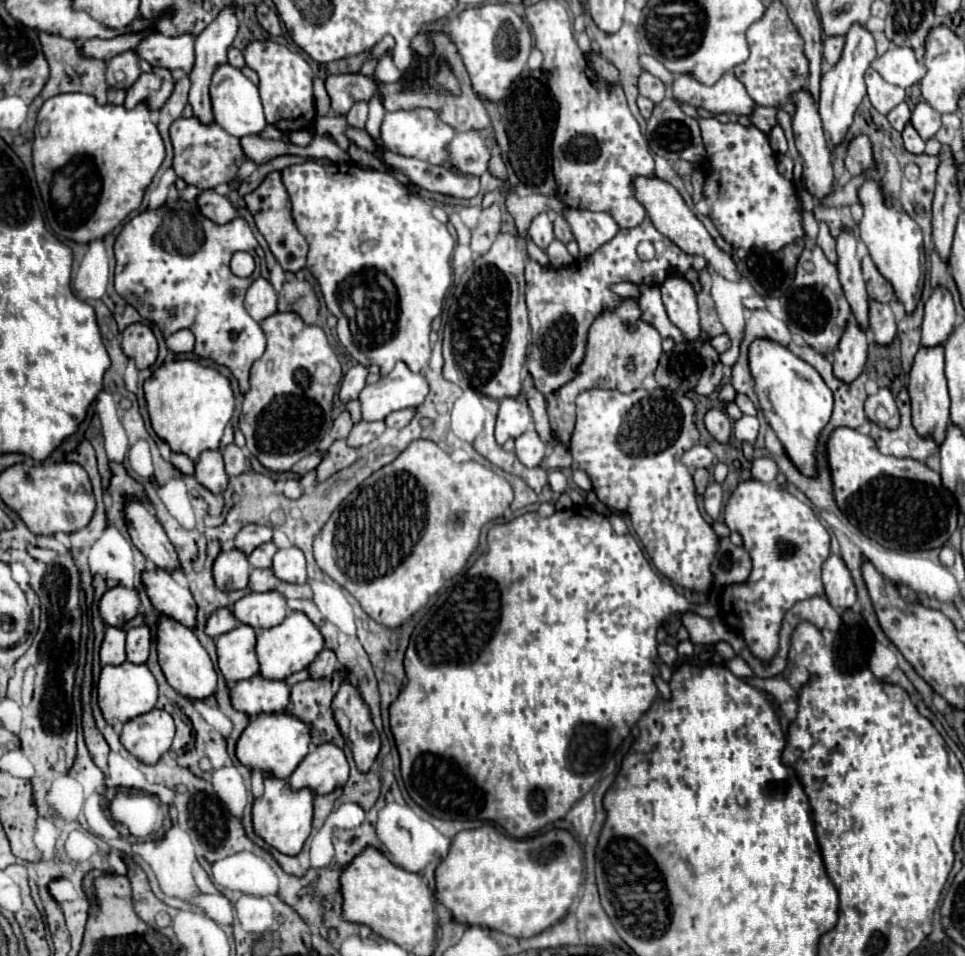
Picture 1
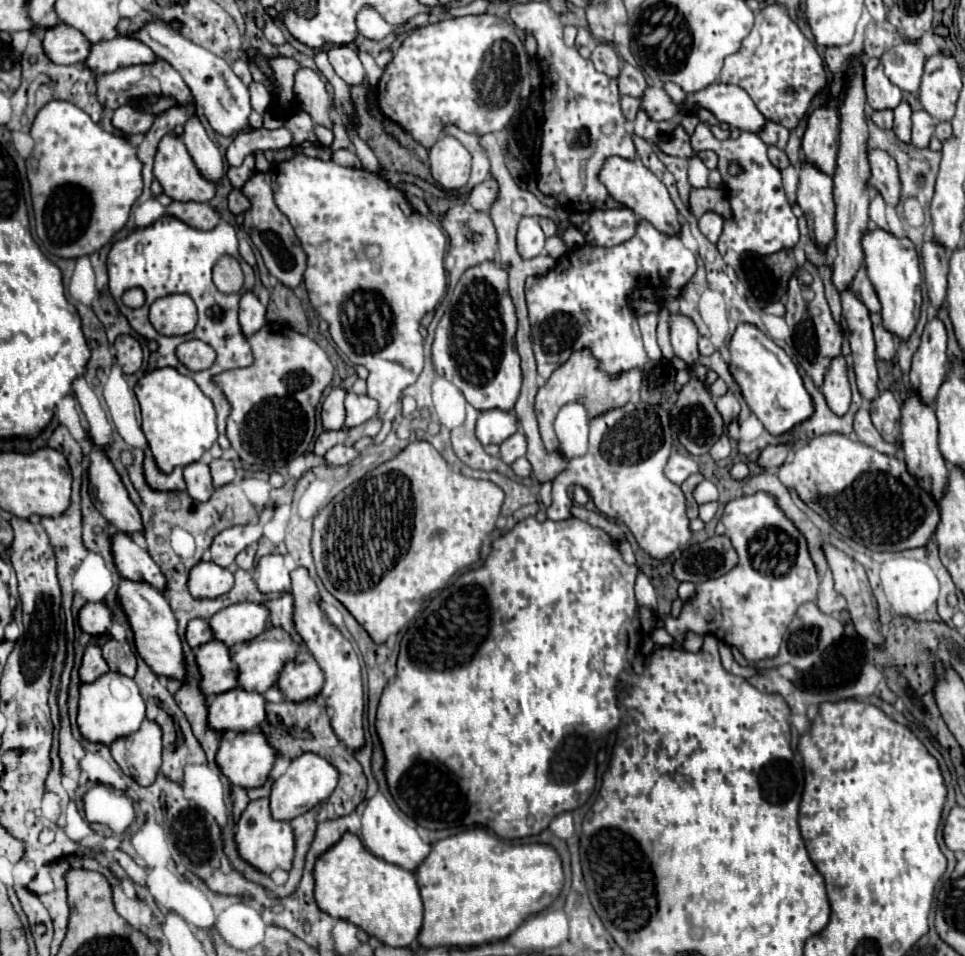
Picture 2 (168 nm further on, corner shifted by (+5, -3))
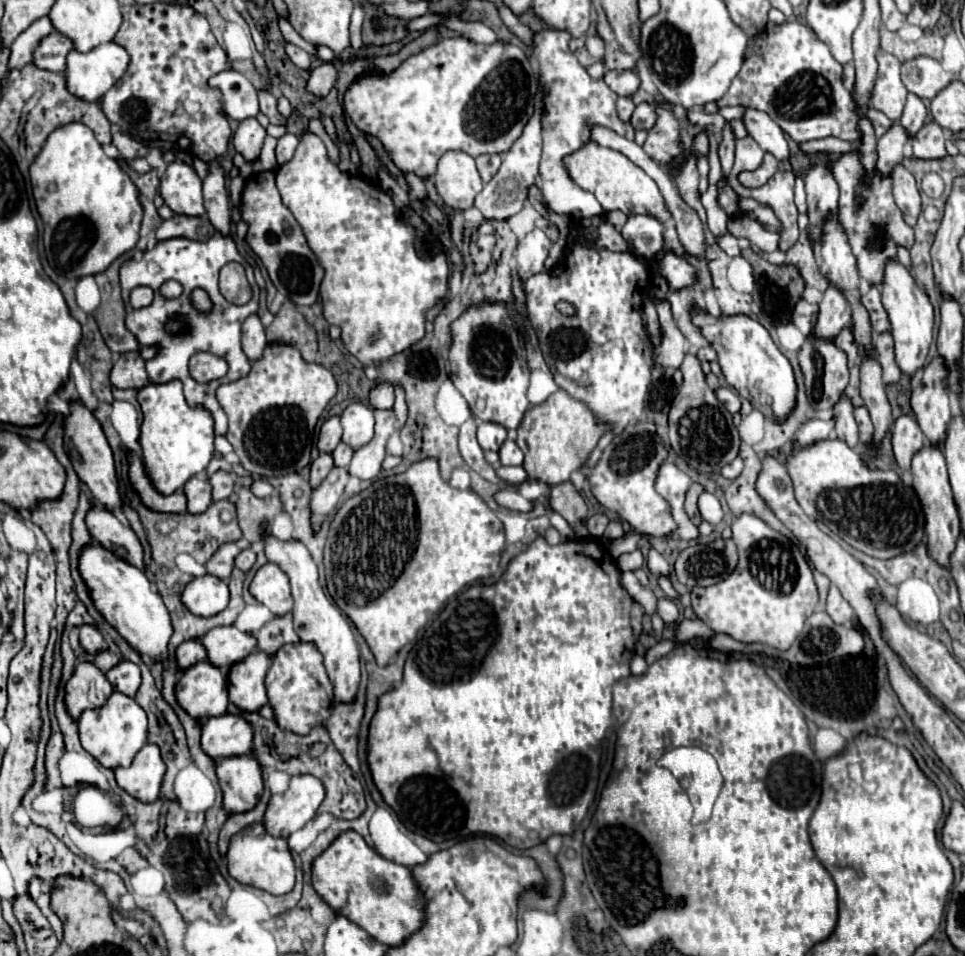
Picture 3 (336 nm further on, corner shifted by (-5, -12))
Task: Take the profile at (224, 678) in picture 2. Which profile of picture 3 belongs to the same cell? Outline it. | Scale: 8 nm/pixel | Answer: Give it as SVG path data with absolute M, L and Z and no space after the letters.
M208 661L186 669L174 689L178 705L194 719L224 715L228 707L228 679Z

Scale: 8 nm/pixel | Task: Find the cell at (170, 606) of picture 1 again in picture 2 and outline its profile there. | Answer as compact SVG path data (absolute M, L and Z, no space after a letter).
M114 534L112 536L112 552L116 560L116 568L122 574L122 578L132 582L148 582L156 590L164 592L164 586L168 586L162 570L156 566L156 562L150 558L148 552L142 552L142 548L128 536L128 534Z

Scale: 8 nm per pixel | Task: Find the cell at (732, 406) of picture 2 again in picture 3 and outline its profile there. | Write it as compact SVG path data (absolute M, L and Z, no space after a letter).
M720 387L716 389L716 397L724 403L724 407L730 411L730 413L738 413L740 411L740 397L734 389L730 387Z

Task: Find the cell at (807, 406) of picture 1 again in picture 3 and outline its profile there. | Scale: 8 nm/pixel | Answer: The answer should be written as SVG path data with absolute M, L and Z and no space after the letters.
M694 307L692 319L706 341L714 347L726 383L758 407L766 417L776 421L786 419L790 409L796 405L796 381L790 361L778 351L770 333L748 315L714 317L708 311Z

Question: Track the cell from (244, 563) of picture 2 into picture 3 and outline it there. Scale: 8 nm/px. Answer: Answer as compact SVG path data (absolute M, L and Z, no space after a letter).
M244 549L244 551L240 551L240 553L238 553L238 559L236 559L234 563L236 563L236 567L238 567L238 569L248 571L248 569L254 565L254 561L256 561L256 553L254 553L254 551L250 551L250 549Z

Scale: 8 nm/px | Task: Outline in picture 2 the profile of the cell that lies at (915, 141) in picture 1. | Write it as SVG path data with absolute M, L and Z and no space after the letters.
M900 102L898 108L894 108L894 134L902 140L902 142L910 142L910 106L906 102Z

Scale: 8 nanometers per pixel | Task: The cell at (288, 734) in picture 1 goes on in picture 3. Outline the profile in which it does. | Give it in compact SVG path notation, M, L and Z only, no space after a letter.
M252 755L224 757L216 763L216 777L228 815L250 811L262 795L262 771Z

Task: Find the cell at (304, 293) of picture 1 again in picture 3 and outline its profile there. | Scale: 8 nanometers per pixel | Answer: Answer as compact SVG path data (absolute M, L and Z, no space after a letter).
M286 301L274 315L274 321L266 329L266 337L270 343L286 343L296 347L306 363L312 363L316 357L316 331L306 323L292 301Z

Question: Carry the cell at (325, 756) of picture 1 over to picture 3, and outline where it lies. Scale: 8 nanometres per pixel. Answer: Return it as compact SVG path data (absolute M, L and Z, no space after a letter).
M314 775L292 777L288 789L280 795L272 795L268 801L268 807L264 813L266 831L270 831L270 835L274 835L274 837L286 839L290 833L302 829L314 817L314 813L322 801L324 801L324 785Z

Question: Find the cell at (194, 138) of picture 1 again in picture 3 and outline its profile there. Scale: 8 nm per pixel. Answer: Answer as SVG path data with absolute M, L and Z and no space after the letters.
M174 161L166 167L160 183L164 203L176 215L204 215L202 179L186 163Z

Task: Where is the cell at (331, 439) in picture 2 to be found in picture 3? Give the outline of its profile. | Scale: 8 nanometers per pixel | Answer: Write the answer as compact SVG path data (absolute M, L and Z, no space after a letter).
M320 455L318 459L314 459L312 465L310 465L310 479L308 479L310 487L316 489L326 479L326 475L330 473L332 467L334 467L332 455Z

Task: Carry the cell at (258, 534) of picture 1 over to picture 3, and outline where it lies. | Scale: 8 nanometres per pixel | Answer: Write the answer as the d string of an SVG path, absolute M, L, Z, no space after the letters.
M224 543L206 563L206 573L214 575L218 579L226 579L230 577L230 571L234 567L234 557L240 553L240 549L236 547L236 543Z

